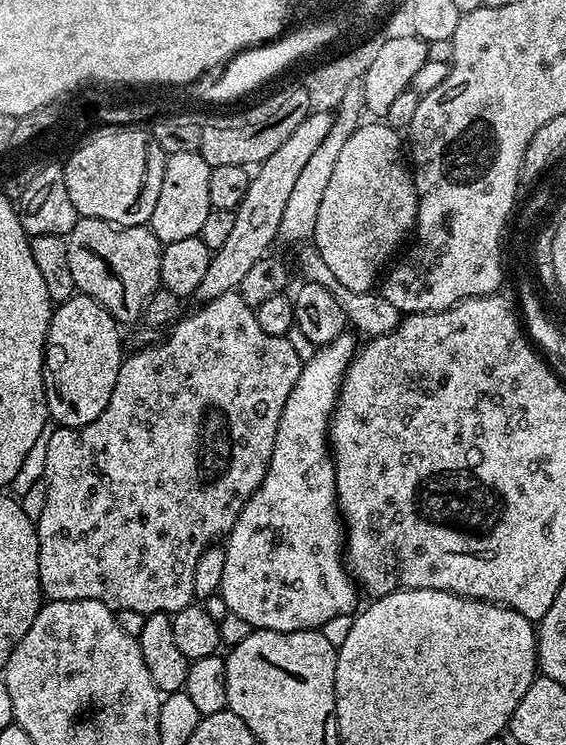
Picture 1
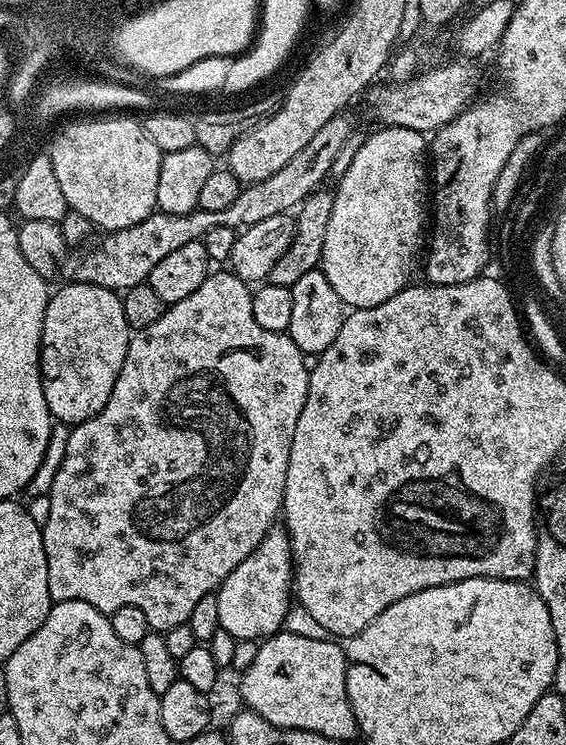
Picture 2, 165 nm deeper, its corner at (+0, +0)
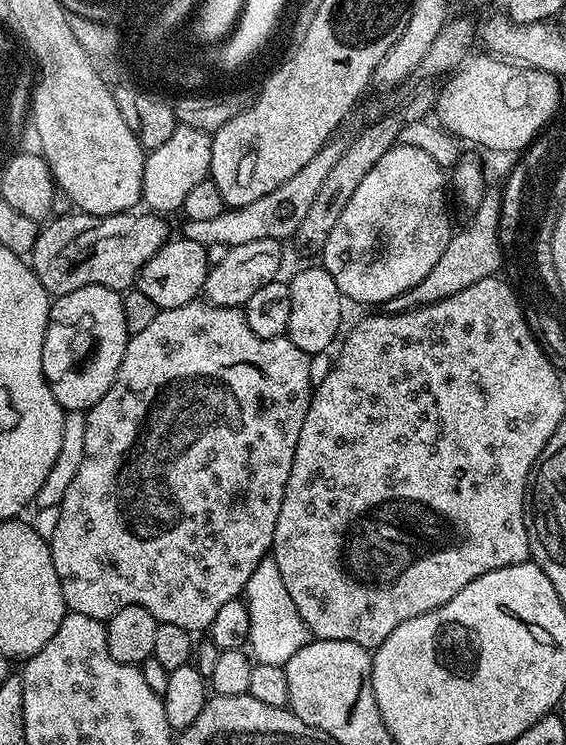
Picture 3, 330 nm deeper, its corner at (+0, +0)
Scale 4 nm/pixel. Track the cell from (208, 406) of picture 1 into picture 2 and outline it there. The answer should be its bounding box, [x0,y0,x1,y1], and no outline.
[42,270,310,634]

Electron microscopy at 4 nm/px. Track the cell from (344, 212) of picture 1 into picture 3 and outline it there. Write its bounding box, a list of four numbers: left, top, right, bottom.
[322,142,454,306]

